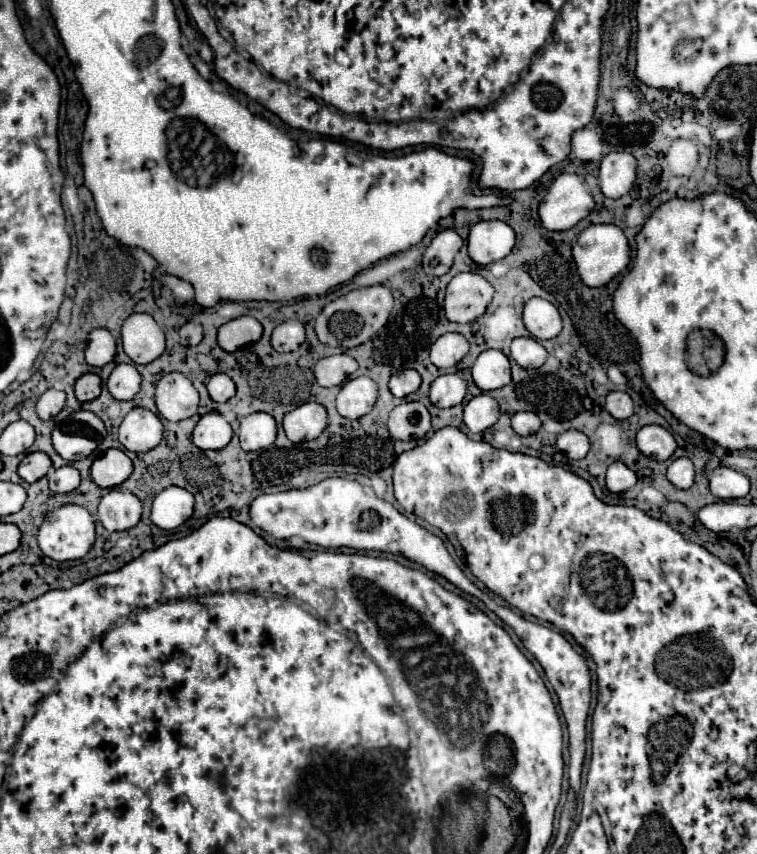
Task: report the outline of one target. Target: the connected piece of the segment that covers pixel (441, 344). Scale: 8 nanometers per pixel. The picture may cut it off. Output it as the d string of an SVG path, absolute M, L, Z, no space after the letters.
M444 334L430 348L430 360L438 368L452 368L468 354L468 342L462 334Z

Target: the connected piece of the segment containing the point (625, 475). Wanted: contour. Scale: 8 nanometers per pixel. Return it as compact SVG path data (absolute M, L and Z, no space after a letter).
M612 462L606 472L606 486L610 492L622 494L636 484L636 474L624 462Z

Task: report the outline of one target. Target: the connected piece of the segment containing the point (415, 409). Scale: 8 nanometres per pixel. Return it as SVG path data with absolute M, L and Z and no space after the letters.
M406 402L390 412L390 436L396 440L418 440L430 430L430 412L422 402Z

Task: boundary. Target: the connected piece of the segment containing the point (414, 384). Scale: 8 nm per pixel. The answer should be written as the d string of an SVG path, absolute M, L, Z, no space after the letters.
M404 370L390 378L390 392L396 398L404 398L416 392L418 386L420 386L420 374L416 374L416 370Z

